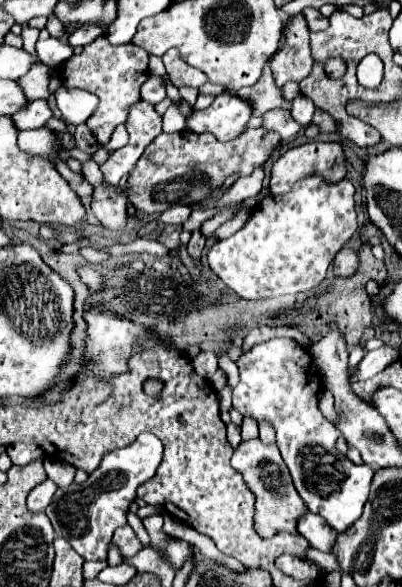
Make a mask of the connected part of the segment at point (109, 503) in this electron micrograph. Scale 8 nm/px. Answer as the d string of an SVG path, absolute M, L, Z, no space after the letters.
M142 432L130 446L108 452L86 482L72 482L66 488L58 488L52 502L46 506L46 516L50 518L56 534L66 538L84 560L106 560L108 554L110 566L120 564L118 546L110 542L112 534L116 528L126 524L126 510L136 498L136 488L154 476L162 460L162 452L162 442L154 434Z

